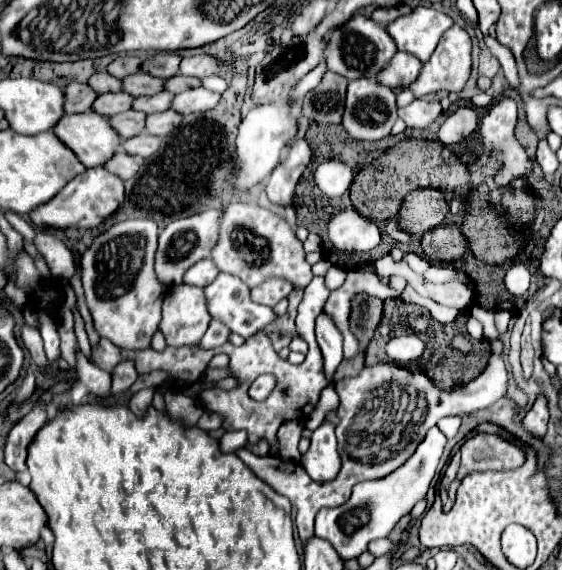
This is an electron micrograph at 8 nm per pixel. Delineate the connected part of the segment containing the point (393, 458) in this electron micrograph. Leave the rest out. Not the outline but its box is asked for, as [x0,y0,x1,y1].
[235,354,509,538]

